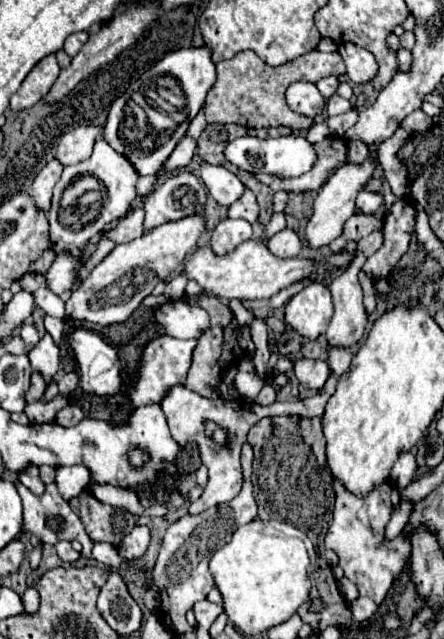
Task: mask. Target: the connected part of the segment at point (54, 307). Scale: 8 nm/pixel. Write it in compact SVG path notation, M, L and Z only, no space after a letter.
M43 280L43 284L35 292L35 306L45 310L49 316L63 318L63 314L65 314L65 302L57 294L51 294L51 290L47 286L47 280Z

